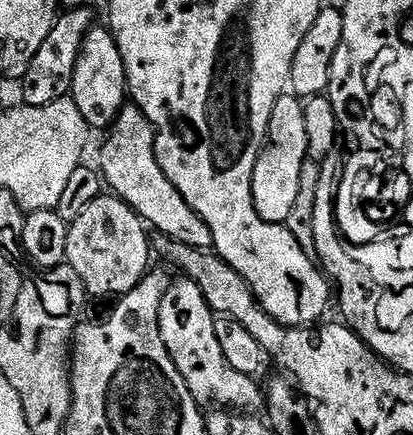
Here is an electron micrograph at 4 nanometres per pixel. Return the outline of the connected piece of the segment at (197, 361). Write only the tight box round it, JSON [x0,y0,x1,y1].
[160,277,264,413]

